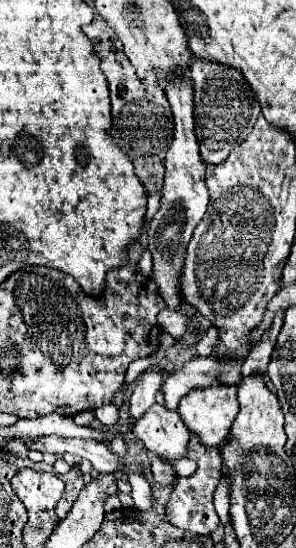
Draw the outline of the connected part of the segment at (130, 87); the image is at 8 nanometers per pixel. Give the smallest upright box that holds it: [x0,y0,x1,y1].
[83,17,173,195]

